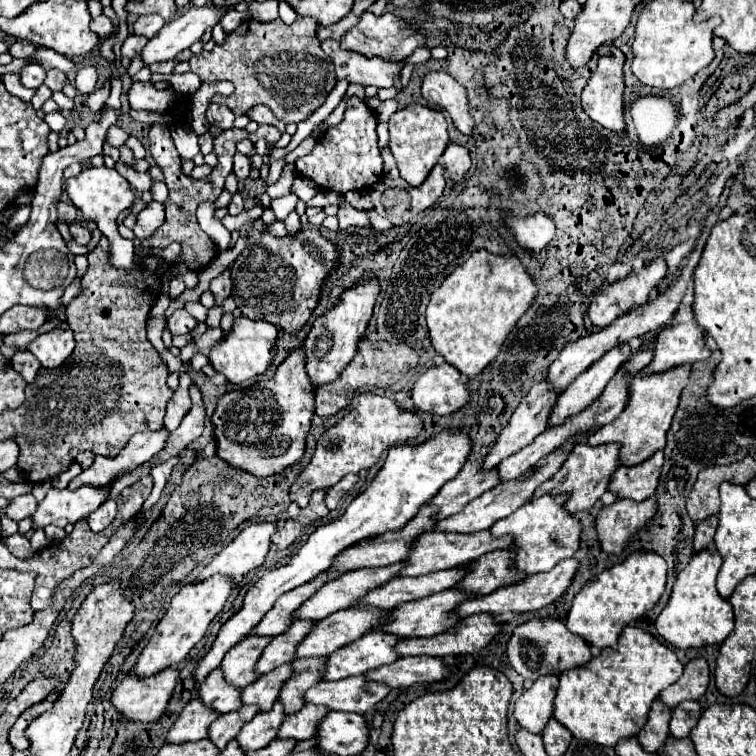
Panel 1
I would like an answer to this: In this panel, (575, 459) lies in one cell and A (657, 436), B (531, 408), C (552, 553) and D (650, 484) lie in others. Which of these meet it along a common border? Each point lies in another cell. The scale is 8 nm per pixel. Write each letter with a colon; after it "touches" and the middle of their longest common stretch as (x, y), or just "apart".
A: touches (607, 443)
B: apart
C: touches (557, 495)
D: touches (612, 476)

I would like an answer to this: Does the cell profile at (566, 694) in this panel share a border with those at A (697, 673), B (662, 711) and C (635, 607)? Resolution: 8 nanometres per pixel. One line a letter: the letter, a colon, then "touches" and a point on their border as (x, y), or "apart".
A: touches (673, 683)
B: touches (647, 717)
C: touches (618, 638)

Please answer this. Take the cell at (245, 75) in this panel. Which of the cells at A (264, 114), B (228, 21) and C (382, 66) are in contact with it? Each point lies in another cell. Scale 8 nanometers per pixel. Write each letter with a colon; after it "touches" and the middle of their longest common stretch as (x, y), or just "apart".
A: touches (270, 109)
B: touches (238, 26)
C: touches (330, 59)

